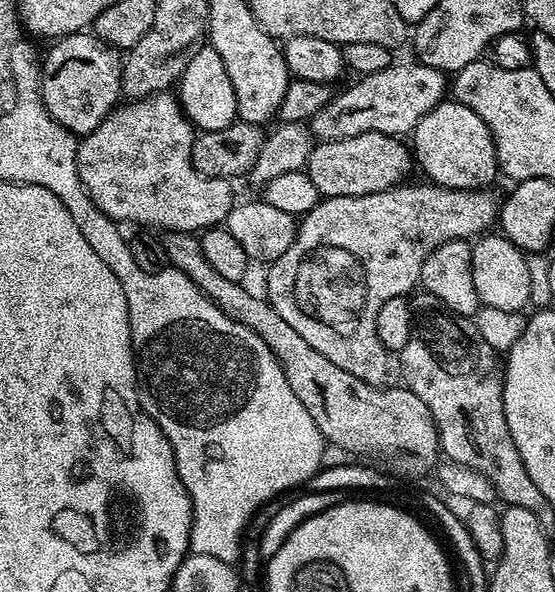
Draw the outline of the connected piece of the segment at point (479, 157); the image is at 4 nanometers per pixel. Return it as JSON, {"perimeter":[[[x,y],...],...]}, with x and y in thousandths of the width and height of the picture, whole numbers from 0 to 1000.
{"perimeter":[[[816,166],[800,167],[751,206],[744,235],[746,275],[762,282],[769,296],[764,299],[775,309],[816,321],[859,321],[885,314],[895,299],[899,275],[892,265],[892,242],[874,206],[867,206],[845,179],[825,176]]]}

